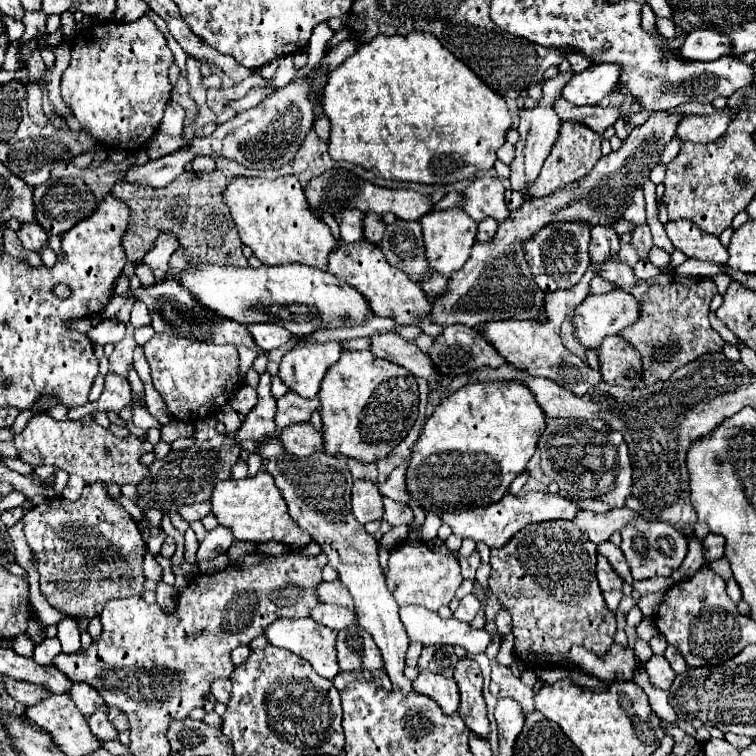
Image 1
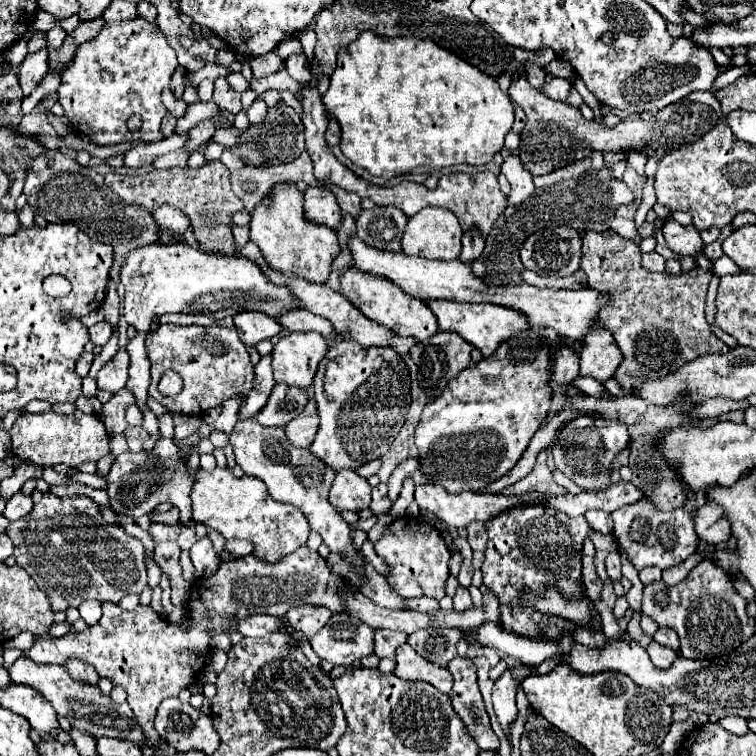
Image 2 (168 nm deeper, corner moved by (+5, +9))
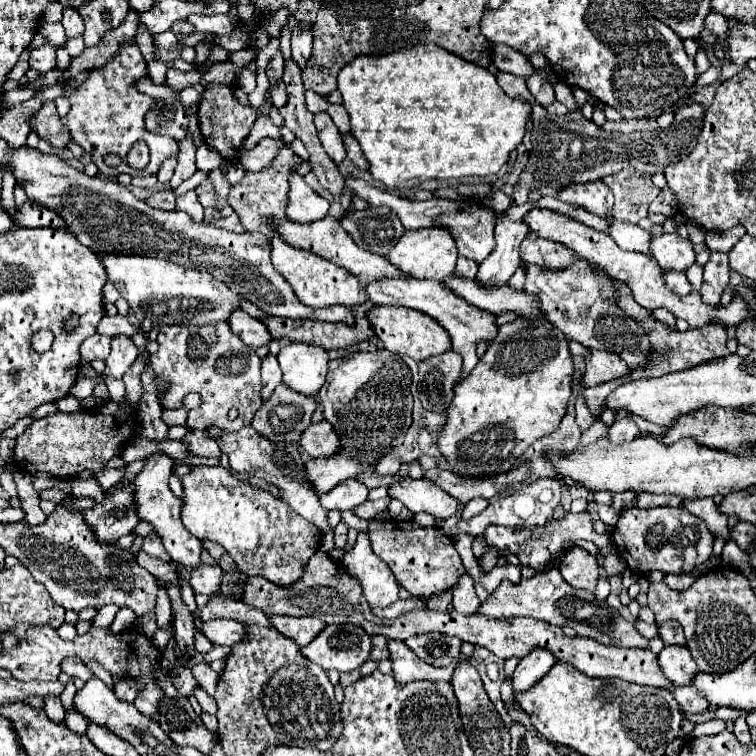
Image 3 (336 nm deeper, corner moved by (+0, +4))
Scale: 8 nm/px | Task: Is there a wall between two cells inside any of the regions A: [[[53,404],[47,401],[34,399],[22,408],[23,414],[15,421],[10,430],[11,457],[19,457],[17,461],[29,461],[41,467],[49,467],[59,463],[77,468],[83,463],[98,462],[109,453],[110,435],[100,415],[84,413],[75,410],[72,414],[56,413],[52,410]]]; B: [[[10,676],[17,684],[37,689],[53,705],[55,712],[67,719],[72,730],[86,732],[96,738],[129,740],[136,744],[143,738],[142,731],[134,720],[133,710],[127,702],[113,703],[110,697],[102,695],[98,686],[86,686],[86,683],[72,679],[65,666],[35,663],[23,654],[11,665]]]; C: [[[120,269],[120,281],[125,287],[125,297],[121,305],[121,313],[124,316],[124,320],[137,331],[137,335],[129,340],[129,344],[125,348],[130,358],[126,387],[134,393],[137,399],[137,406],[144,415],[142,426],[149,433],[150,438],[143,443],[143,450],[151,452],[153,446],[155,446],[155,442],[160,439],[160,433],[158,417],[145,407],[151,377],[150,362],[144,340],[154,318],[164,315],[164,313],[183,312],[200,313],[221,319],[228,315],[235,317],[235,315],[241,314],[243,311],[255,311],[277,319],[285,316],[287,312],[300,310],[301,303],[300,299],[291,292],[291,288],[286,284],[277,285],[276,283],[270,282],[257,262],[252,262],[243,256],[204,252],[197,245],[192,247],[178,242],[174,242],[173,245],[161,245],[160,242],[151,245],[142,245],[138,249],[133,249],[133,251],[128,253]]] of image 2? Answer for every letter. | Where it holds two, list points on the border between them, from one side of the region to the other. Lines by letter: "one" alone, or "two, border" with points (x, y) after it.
A: two, border (51, 410), (25, 412), (23, 414)
B: one
C: one

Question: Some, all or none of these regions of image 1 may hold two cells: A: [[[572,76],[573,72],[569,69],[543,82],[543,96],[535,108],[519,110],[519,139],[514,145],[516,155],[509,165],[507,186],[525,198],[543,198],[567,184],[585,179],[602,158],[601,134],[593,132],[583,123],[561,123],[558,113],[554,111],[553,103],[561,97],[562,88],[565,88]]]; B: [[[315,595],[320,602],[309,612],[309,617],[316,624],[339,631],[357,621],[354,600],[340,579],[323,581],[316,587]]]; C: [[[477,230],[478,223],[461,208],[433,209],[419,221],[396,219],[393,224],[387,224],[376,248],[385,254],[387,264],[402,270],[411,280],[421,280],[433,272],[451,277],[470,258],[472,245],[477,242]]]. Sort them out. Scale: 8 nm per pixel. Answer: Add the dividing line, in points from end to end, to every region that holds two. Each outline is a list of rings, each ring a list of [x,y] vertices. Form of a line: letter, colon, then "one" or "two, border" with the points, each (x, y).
A: two, border (561, 123), (558, 129), (558, 137), (552, 144), (537, 177), (528, 186), (528, 197)
B: two, border (320, 602), (342, 605), (354, 612)
C: two, border (419, 221), (426, 262), (433, 271)

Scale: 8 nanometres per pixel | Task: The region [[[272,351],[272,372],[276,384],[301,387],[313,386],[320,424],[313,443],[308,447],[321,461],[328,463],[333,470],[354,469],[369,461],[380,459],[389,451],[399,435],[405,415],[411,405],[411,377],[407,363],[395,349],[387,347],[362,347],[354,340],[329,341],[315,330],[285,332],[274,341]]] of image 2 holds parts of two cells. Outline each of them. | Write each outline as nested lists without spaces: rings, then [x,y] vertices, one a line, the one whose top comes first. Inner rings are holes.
[[[315,330],[285,332],[274,341],[272,372],[276,384],[301,387],[312,385],[330,341]]]
[[[354,340],[330,341],[330,346],[321,359],[312,383],[317,403],[320,424],[313,443],[308,447],[321,461],[328,463],[333,470],[354,469],[366,465],[369,461],[380,459],[389,451],[391,444],[399,435],[405,415],[411,405],[411,377],[407,363],[395,349],[387,347],[362,347]]]

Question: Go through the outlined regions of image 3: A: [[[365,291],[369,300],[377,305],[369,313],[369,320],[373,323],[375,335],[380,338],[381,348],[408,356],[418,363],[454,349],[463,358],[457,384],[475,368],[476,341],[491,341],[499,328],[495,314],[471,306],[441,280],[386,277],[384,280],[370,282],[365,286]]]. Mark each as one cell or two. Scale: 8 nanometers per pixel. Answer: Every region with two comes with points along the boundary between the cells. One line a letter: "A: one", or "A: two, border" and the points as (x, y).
A: two, border (377, 306), (385, 304), (423, 311), (445, 330), (450, 338), (452, 348)

